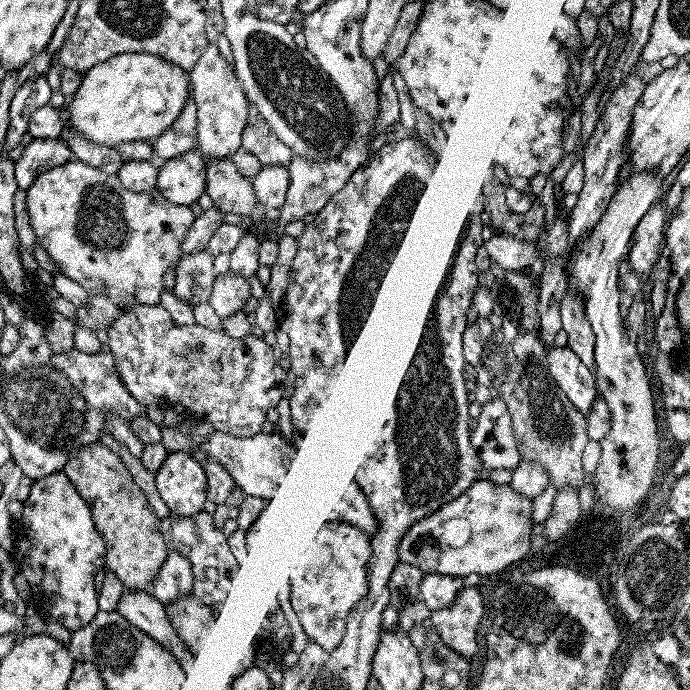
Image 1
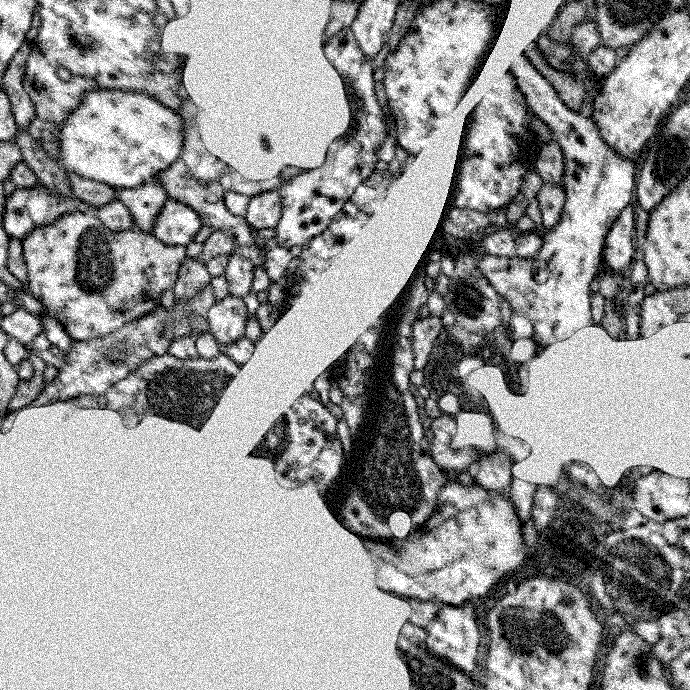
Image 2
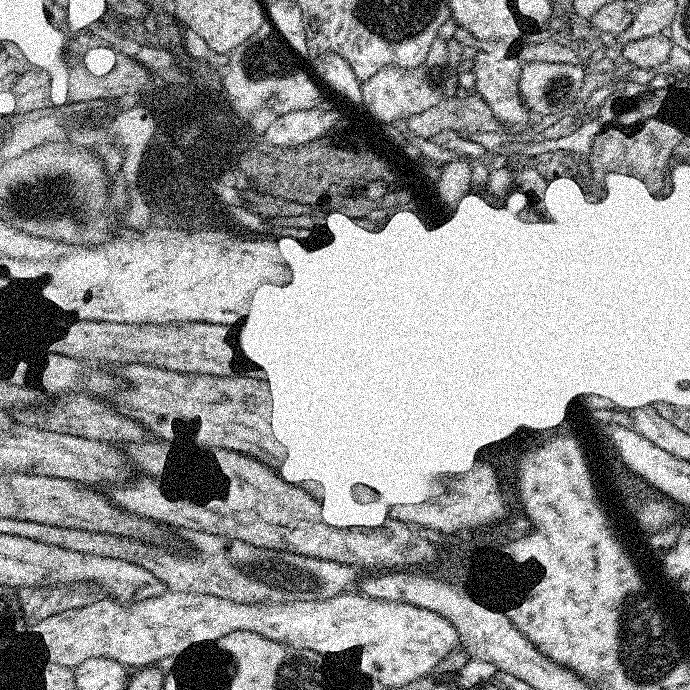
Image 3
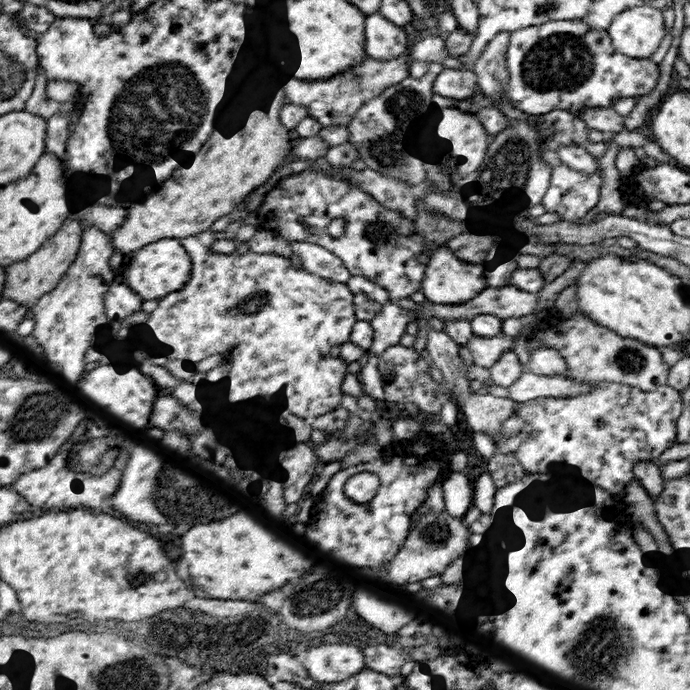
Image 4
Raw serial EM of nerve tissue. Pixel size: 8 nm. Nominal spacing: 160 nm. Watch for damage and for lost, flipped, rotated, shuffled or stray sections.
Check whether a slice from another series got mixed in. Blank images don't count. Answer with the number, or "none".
3

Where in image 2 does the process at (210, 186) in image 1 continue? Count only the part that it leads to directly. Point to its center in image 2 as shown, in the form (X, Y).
(205, 197)

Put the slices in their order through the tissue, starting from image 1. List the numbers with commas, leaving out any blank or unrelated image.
1, 2, 4

